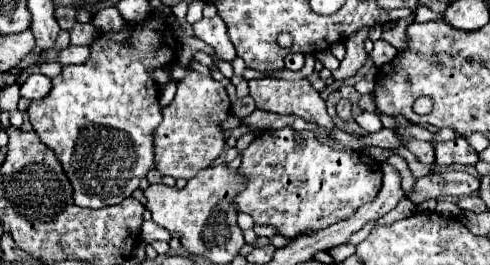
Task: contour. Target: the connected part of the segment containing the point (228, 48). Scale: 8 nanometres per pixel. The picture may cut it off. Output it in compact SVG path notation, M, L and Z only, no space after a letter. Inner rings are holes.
M220 16L202 18L200 22L194 24L194 32L196 32L196 36L200 40L204 40L206 44L210 44L216 50L218 58L228 60L228 62L232 58L236 58L236 50L234 50L232 42L230 42L230 38L226 34L226 24L224 24L224 20Z

